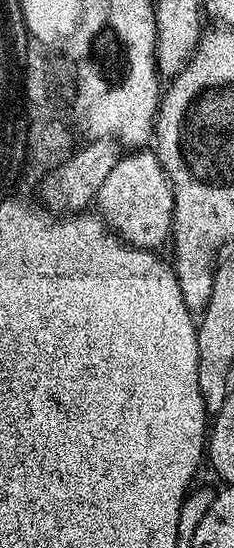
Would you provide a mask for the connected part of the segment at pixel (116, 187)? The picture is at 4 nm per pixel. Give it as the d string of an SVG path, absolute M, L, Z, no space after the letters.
M139 150L120 158L109 178L101 182L97 200L105 207L112 208L112 225L124 224L127 227L126 239L130 247L159 250L163 243L168 243L175 209L175 192L154 151Z

